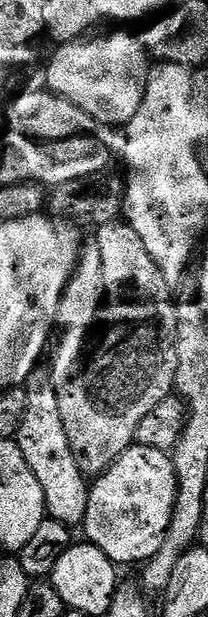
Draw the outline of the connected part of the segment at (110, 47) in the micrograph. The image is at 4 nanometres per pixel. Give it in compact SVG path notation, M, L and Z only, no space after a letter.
M109 33L106 37L89 37L93 35L82 35L77 38L76 41L67 41L56 46L57 50L53 53L53 58L49 61L49 70L45 73L44 84L47 86L48 92L67 99L93 117L94 122L98 126L101 125L119 125L119 127L125 127L132 117L139 110L140 104L143 103L144 91L148 83L149 70L151 68L151 57L145 48L144 40L140 36L132 37L129 33Z

